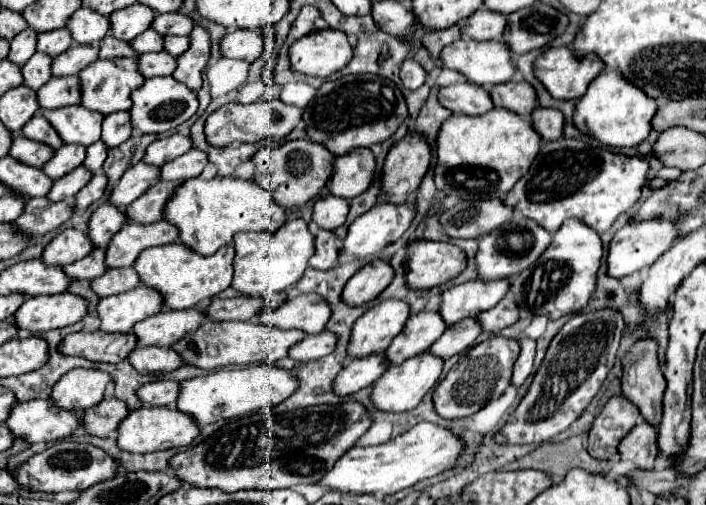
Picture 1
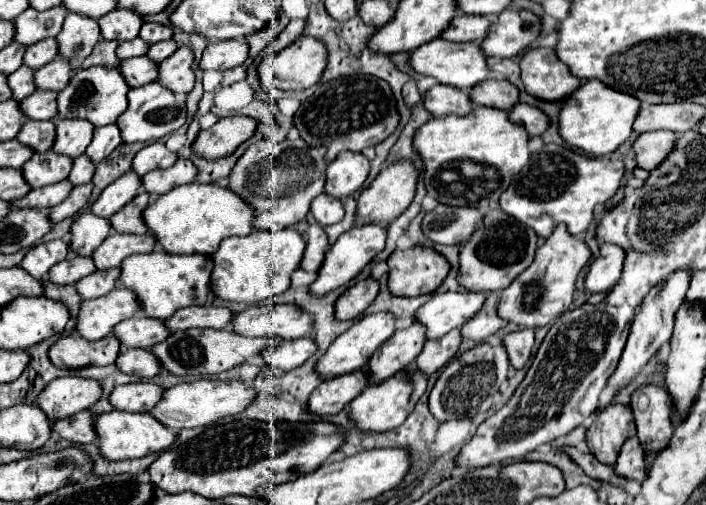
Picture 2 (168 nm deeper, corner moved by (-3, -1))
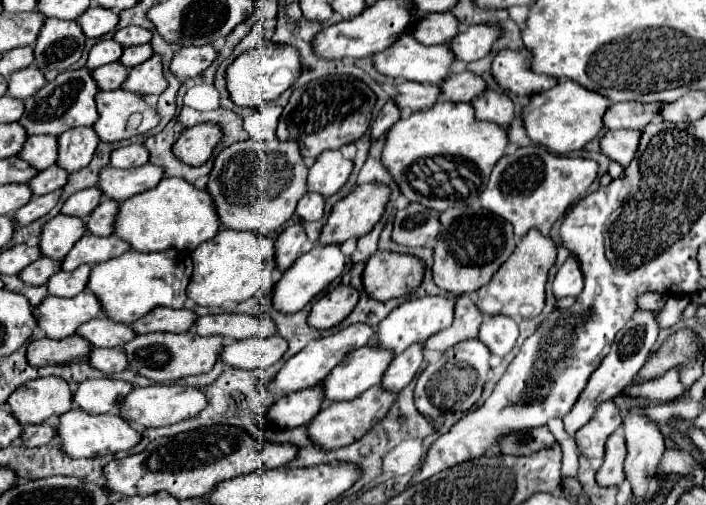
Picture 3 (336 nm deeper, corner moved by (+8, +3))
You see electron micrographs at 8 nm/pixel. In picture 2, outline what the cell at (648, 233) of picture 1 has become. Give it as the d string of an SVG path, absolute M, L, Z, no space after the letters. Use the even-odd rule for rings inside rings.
M601 244L601 254L589 266L589 274L585 278L587 292L607 292L621 278L625 264L625 250L615 244Z

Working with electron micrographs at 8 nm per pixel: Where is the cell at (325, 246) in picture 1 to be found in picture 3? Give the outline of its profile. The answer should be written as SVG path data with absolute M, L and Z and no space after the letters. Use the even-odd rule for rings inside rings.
M300 224L288 226L276 238L276 254L274 254L274 258L276 258L276 268L280 272L284 272L286 268L290 268L294 264L304 240L306 240L306 232L304 232L304 228Z

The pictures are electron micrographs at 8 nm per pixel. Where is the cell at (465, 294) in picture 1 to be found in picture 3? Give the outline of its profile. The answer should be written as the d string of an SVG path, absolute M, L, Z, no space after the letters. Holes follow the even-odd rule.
M424 296L424 298L414 298L398 308L394 308L380 324L376 330L376 346L382 350L390 350L394 356L404 352L408 346L416 342L428 340L432 334L448 328L452 324L452 298L446 296Z

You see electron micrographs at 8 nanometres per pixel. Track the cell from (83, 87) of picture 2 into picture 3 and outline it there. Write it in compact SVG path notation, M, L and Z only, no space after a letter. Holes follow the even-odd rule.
M86 68L66 70L56 76L56 80L44 84L34 96L24 100L24 114L18 120L28 136L52 134L58 136L68 128L92 126L96 122L96 82Z

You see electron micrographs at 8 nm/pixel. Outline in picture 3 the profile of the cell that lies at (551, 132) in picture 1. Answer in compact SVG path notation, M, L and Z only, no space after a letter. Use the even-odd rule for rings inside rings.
M486 90L472 100L478 120L494 122L506 128L514 118L514 104L506 94L498 94L494 90Z

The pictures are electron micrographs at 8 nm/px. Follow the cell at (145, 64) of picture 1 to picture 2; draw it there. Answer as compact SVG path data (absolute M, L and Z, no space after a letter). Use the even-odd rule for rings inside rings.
M147 56L123 60L119 68L121 68L121 72L123 72L123 76L125 76L125 80L127 80L127 84L131 88L137 88L137 86L149 84L149 82L155 82L157 76L159 76L159 64L153 62Z

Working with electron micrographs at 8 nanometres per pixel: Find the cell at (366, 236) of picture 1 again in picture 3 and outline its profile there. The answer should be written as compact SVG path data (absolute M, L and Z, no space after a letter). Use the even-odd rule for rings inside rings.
M316 246L304 256L300 256L284 274L282 278L274 284L272 290L272 308L284 314L294 314L302 310L316 294L320 294L336 276L342 274L346 264L346 258L340 252L340 246Z

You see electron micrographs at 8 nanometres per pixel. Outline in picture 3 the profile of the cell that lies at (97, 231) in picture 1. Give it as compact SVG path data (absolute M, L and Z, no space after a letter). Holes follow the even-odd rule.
M58 214L54 216L52 220L48 220L44 226L42 226L42 232L40 232L40 254L42 256L48 256L52 260L62 260L72 244L86 232L84 228L84 220L80 218L74 218L74 216L64 216L64 214Z

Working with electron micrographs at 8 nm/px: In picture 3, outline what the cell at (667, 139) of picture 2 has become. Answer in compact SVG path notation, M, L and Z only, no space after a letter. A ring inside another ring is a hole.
M608 130L600 140L600 152L610 160L628 166L636 154L640 130Z

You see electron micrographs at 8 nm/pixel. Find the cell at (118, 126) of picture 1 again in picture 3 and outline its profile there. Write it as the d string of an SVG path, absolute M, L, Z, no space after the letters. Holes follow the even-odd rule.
M70 128L68 132L58 136L56 164L70 174L82 170L90 164L98 142L100 140L92 132L92 128Z

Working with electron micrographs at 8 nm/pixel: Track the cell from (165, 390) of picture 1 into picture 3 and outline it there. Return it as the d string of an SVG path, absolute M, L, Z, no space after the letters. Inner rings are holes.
M112 378L84 380L72 394L72 402L88 414L106 414L112 408L116 410L120 398L124 398L130 390L132 384L122 380L112 380Z

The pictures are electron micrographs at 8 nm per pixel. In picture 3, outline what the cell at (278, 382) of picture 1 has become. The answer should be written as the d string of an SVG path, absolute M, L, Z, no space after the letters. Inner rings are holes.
M152 384L146 388L134 388L120 404L120 416L132 424L134 428L154 428L154 426L170 426L180 420L196 416L200 408L208 404L204 400L204 392L190 386L180 384Z

